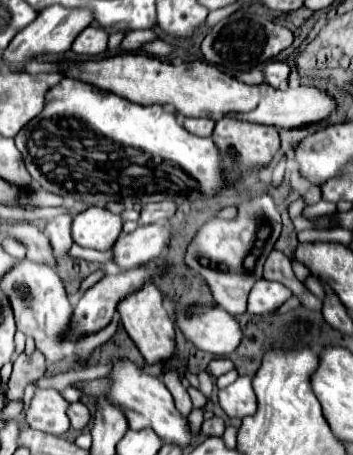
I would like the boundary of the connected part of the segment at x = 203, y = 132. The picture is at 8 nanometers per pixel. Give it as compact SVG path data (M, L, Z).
M184 118L184 128L196 136L212 136L214 120L210 120L210 118Z

